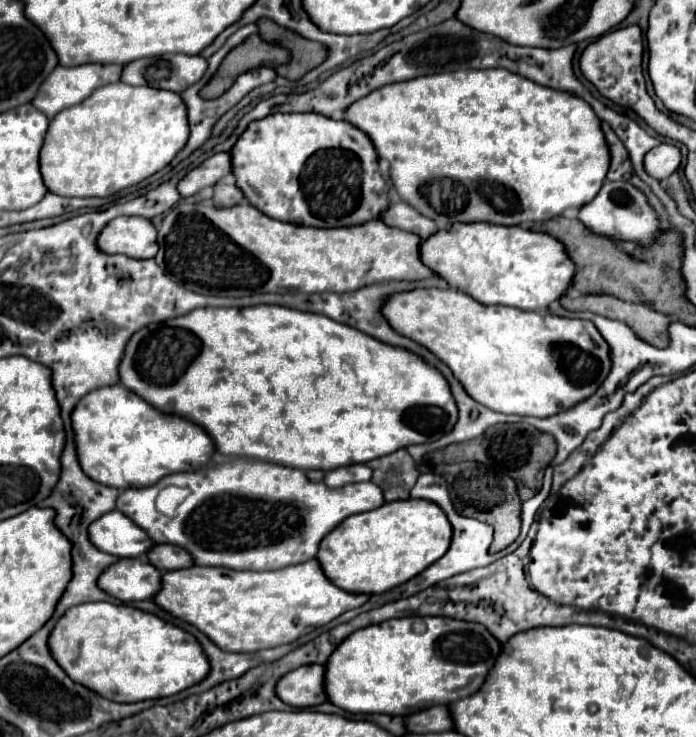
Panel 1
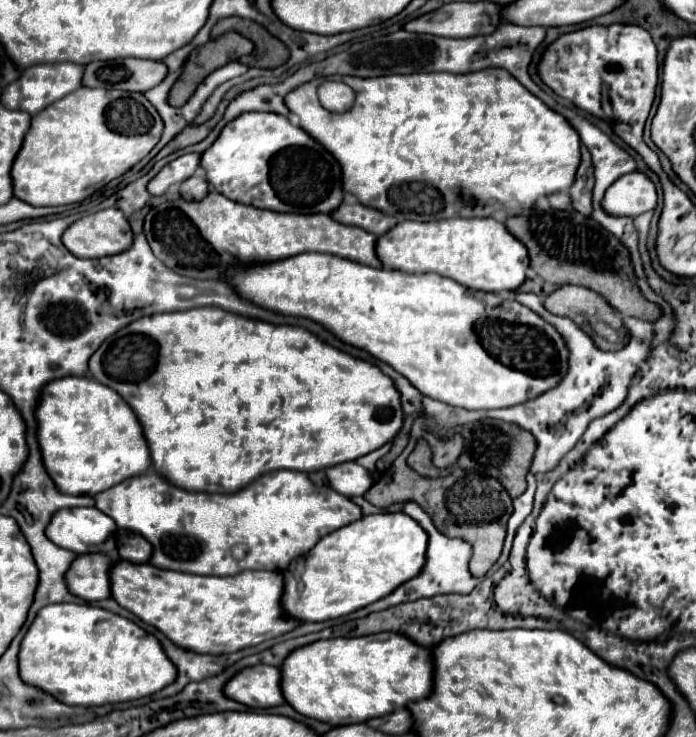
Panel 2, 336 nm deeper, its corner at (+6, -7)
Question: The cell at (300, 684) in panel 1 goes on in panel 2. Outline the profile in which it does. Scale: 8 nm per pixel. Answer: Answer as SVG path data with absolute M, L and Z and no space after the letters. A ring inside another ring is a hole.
M268 664L248 666L226 682L224 694L248 708L272 708L284 704L280 692L280 670Z

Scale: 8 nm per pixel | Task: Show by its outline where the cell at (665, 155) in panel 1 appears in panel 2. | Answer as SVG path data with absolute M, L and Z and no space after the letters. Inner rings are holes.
M642 172L620 176L604 194L602 208L610 216L636 218L656 208L656 188Z

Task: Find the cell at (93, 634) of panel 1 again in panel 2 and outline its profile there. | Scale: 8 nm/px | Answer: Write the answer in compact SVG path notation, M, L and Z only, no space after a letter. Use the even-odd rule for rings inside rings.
M88 604L44 606L22 640L18 670L20 678L26 684L34 684L36 688L42 688L56 700L70 706L102 706L136 700L162 690L176 678L176 668L172 668L172 662L168 660L168 656L164 656L160 642L152 634L144 632L140 626L118 614Z

